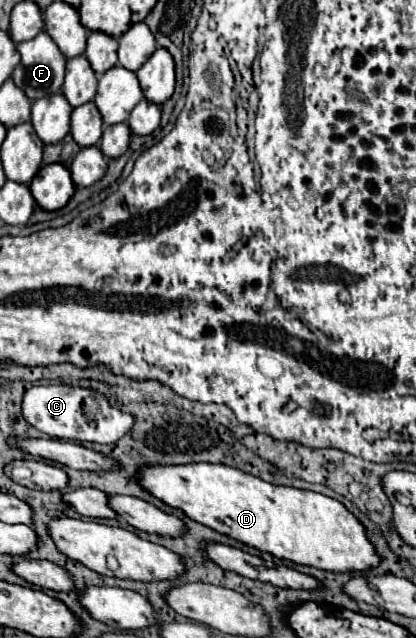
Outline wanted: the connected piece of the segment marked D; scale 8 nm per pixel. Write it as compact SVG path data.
M183 464L143 468L139 484L165 504L183 510L191 520L197 520L221 534L227 534L243 544L249 544L261 552L269 552L293 564L313 566L327 572L365 572L377 568L381 562L381 556L369 542L367 530L359 522L359 518L353 512L349 512L343 502L311 490L269 484L261 478L255 478L247 472L241 472L225 464Z

